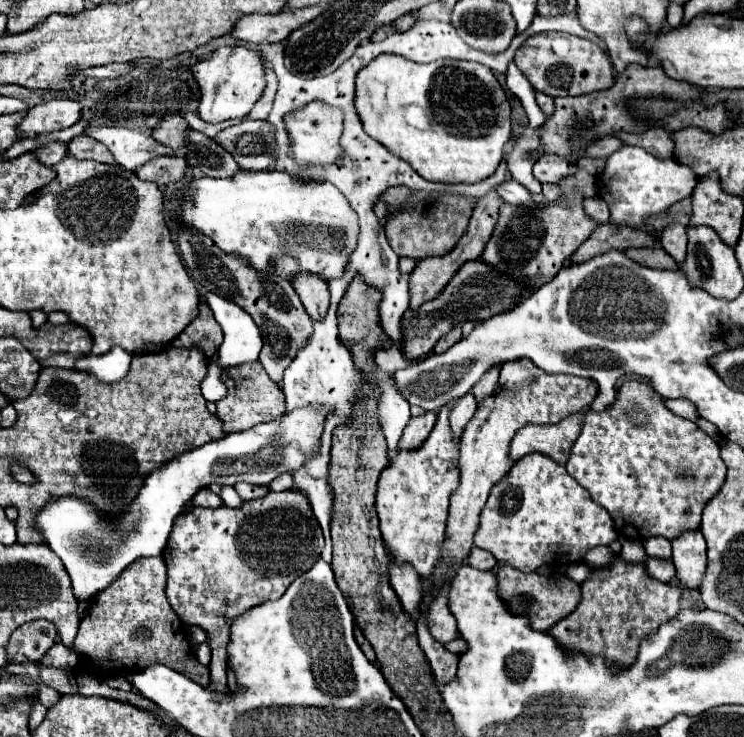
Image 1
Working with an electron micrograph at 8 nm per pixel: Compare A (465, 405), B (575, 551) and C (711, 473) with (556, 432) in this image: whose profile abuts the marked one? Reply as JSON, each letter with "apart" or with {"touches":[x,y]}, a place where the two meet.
{"A":"apart","B":{"touches":[542,454]},"C":{"touches":[576,439]}}

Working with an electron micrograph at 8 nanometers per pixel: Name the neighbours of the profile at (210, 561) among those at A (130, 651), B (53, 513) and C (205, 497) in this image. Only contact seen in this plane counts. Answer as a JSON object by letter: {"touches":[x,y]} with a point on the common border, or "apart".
{"A":{"touches":[166,595]},"B":{"touches":[171,529]},"C":{"touches":[205,507]}}

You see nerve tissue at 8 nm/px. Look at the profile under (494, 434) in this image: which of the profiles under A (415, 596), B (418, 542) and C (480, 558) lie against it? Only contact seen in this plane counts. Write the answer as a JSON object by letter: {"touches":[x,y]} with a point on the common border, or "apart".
{"A":{"touches":[423,584]},"B":{"touches":[447,513]},"C":{"touches":[469,554]}}

